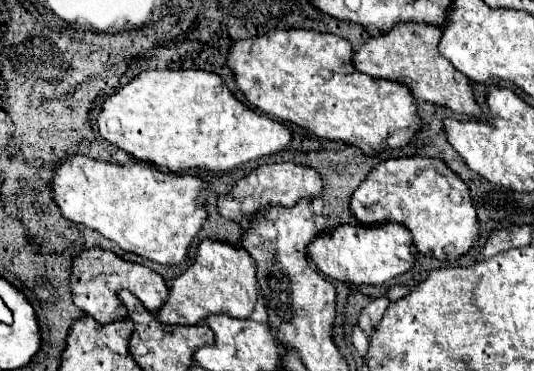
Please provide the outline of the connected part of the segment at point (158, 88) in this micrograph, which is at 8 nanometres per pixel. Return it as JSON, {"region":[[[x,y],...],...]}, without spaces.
{"region":[[[145,70],[135,76],[129,84],[111,94],[97,116],[97,132],[113,146],[125,150],[141,162],[149,162],[159,170],[181,174],[191,168],[227,172],[235,166],[247,164],[249,160],[275,154],[283,150],[291,132],[281,122],[261,116],[241,104],[223,84],[217,74],[203,70]]]}

